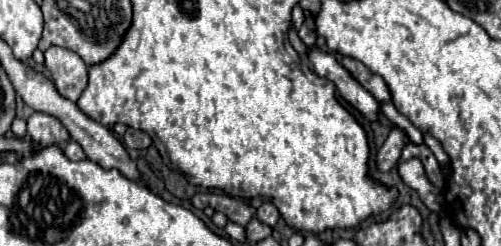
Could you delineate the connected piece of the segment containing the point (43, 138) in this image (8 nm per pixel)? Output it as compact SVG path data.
M33 113L27 119L27 135L39 143L43 149L57 145L63 147L67 141L71 141L69 131L61 125L59 119L55 119L53 115L45 115L45 113Z

